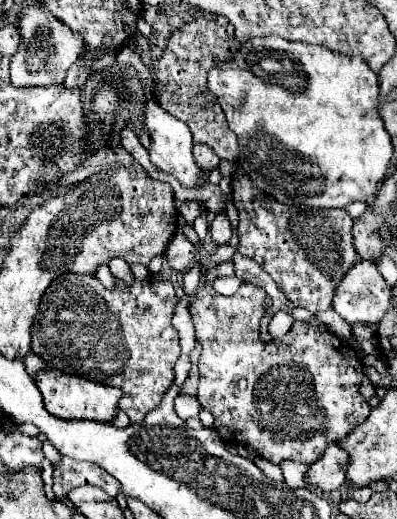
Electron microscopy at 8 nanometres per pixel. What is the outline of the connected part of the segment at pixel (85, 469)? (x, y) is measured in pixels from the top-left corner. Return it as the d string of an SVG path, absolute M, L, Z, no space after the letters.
M62 456L60 462L54 464L54 488L52 490L54 490L56 498L64 500L72 488L78 488L84 484L100 486L114 498L120 490L118 480L114 476L110 476L106 470L98 468L96 464L70 460L68 456Z

